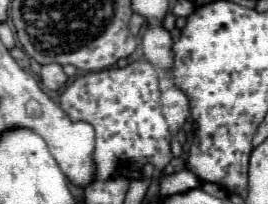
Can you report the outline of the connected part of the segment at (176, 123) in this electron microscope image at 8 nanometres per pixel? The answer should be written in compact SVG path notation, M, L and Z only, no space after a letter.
M179 89L163 91L163 95L161 95L161 111L163 111L165 119L167 119L172 139L190 117L189 101L187 101L185 93L181 93Z

